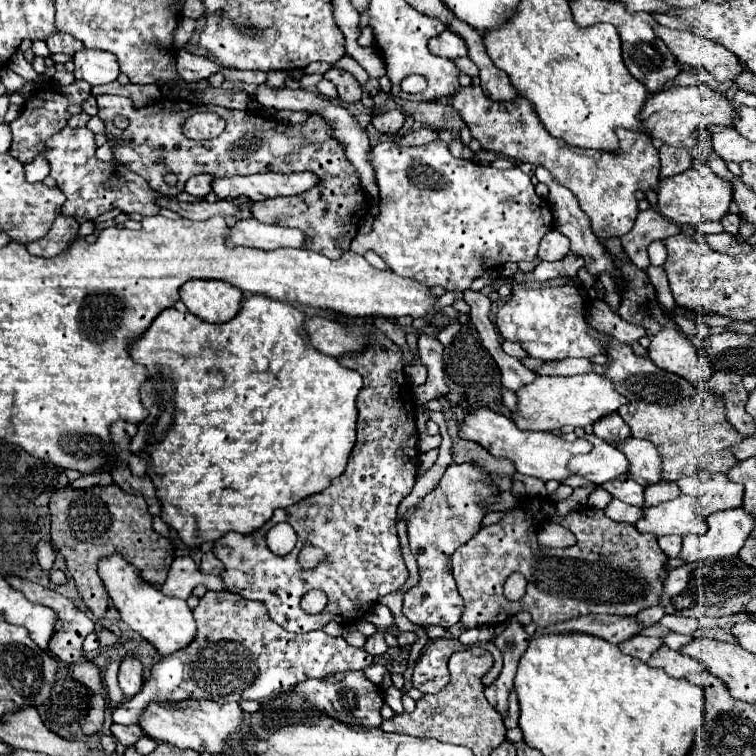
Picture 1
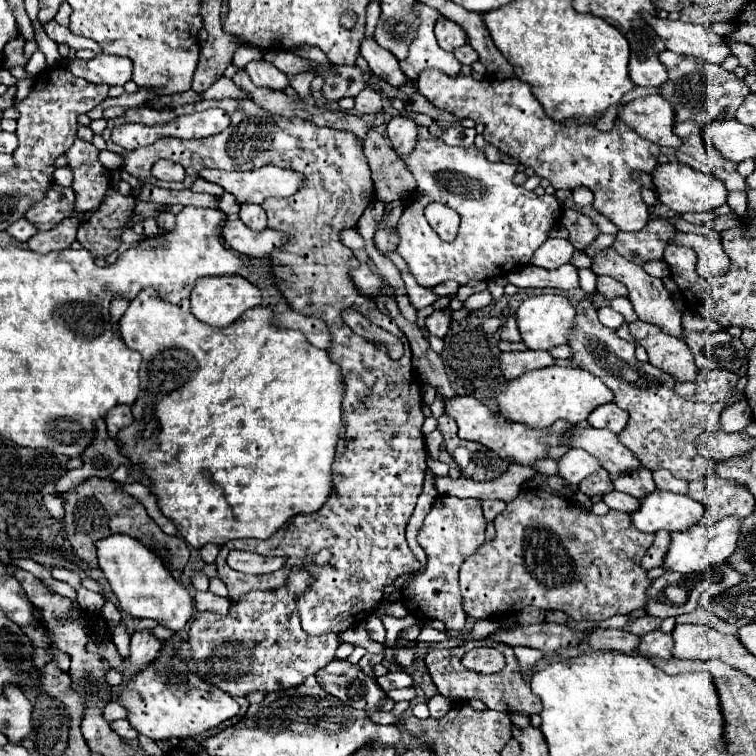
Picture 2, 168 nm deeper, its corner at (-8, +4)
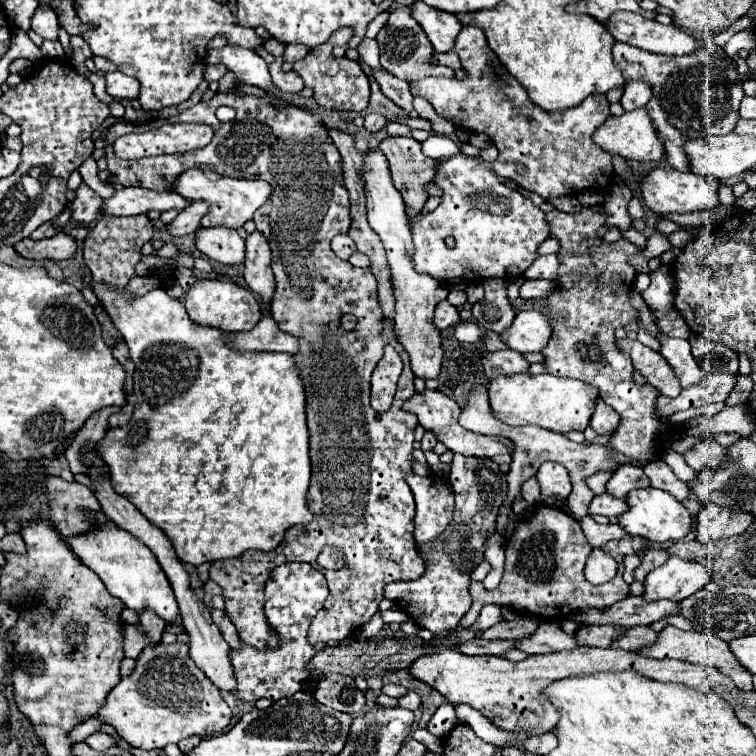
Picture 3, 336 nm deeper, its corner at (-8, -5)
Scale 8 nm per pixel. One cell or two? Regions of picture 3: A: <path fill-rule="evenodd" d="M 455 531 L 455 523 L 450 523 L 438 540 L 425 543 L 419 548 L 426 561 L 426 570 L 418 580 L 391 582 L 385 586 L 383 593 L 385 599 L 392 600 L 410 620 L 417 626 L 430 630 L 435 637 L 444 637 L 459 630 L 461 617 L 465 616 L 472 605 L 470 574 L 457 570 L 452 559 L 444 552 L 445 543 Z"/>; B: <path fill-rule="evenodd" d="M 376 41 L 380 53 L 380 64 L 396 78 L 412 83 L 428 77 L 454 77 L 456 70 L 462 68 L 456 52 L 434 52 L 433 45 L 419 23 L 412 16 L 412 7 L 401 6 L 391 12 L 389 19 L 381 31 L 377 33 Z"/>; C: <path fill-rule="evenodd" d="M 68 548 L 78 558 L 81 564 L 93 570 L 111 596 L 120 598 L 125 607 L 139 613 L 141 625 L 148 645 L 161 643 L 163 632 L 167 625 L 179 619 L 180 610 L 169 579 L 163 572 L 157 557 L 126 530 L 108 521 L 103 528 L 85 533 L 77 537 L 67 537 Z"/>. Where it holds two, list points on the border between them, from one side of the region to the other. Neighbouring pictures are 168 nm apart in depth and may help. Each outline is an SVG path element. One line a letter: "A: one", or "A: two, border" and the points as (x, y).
A: one
B: two, border (434, 52), (431, 55), (431, 61), (434, 64), (442, 64), (454, 70)
C: two, border (139, 613), (145, 608), (152, 609), (167, 624)

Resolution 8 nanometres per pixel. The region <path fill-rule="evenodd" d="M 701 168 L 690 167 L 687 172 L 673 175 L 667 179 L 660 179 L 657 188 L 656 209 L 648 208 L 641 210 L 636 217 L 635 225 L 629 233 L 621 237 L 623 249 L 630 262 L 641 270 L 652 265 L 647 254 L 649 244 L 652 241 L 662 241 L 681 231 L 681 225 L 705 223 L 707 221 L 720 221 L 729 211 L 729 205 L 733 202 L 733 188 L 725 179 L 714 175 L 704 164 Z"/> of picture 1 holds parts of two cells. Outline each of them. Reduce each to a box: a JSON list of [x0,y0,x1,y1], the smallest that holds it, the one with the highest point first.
[[657,164,733,225],[621,208,680,270]]

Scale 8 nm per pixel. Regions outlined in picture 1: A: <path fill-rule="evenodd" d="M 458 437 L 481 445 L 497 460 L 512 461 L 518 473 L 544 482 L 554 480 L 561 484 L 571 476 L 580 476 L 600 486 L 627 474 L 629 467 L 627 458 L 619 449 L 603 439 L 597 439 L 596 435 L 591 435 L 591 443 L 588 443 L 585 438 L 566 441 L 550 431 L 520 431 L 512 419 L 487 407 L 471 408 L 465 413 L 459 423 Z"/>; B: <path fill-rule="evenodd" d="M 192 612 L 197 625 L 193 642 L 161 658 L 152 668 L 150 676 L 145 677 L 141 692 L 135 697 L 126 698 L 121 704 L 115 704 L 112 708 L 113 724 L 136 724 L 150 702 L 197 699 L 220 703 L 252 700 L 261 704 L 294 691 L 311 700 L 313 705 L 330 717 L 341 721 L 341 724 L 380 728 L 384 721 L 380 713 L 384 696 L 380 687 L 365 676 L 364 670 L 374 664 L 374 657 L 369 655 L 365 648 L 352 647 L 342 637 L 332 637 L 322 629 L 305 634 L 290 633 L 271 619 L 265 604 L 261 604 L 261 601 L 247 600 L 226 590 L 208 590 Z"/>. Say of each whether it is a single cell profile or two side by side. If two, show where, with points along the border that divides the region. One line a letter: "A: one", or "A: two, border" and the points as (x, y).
A: two, border (591, 443), (588, 452), (574, 454), (569, 459), (566, 467), (574, 475)
B: two, border (363, 670), (340, 671), (321, 678), (309, 677), (299, 682), (292, 690)

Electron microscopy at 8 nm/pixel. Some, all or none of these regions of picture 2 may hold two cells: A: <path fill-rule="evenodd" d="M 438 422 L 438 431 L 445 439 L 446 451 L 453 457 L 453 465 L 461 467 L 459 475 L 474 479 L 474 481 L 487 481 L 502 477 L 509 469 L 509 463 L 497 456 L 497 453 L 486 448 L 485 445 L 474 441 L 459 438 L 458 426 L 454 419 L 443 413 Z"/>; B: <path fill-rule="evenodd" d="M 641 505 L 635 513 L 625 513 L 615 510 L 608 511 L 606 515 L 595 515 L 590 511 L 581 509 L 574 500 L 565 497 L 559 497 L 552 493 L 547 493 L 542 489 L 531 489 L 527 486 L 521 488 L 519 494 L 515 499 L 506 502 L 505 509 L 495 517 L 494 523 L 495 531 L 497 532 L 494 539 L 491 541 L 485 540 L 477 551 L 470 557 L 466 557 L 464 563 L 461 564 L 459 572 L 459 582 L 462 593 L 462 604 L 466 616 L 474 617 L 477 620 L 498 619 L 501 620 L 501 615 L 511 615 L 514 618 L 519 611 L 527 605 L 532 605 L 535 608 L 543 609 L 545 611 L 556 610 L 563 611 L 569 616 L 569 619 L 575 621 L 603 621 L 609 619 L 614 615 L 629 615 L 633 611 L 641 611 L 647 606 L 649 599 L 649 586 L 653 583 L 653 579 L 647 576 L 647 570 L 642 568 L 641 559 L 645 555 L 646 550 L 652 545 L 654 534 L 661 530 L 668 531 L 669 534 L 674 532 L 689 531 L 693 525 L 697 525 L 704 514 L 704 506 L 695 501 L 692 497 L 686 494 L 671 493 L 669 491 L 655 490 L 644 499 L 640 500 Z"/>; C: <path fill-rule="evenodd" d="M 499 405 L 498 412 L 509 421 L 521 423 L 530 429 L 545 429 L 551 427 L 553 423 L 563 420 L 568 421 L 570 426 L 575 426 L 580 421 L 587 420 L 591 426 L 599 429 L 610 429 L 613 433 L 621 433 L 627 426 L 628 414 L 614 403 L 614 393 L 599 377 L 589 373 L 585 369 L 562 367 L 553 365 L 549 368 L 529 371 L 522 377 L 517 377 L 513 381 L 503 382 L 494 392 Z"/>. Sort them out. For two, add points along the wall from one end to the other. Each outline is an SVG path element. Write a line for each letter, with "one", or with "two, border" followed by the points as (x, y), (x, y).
A: one
B: two, border (630, 514), (630, 520), (640, 530), (653, 534)
C: two, border (613, 402), (605, 402), (597, 406), (585, 419)

